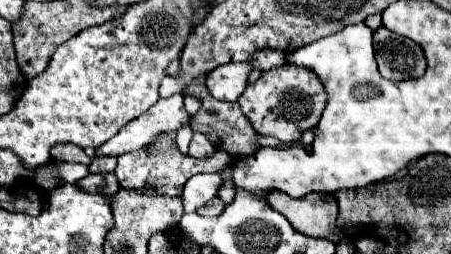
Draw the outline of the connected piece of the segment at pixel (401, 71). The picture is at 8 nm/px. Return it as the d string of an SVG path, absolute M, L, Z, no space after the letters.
M386 27L374 31L374 51L384 79L416 79L426 71L426 59L420 45L408 37L388 31Z

